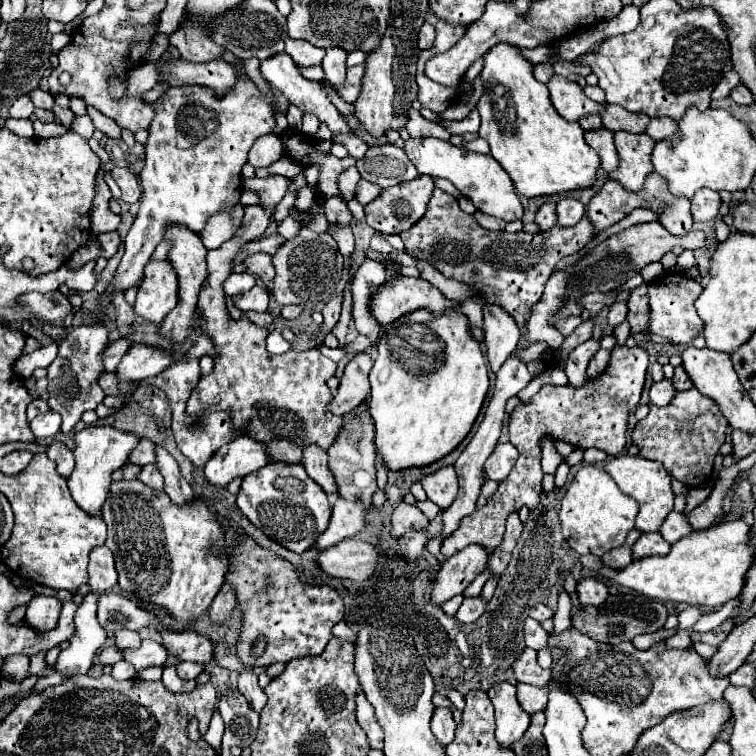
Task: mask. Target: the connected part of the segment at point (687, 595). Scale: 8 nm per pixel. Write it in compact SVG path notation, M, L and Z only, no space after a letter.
M742 518L712 526L702 532L690 532L686 538L678 540L666 556L640 558L622 570L612 570L602 562L602 558L594 556L580 556L580 562L598 578L636 590L644 596L658 598L662 602L686 602L698 608L718 608L736 598L744 586L746 570L752 564L748 532L750 526Z

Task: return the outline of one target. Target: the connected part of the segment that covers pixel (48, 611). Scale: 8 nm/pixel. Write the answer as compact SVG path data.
M34 596L26 608L26 624L36 628L38 632L48 632L56 626L60 616L62 602L52 596Z

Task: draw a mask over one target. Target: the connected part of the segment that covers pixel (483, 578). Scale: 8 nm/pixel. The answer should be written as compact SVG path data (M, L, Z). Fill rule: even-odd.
M488 569L482 572L482 574L480 574L480 576L477 576L474 582L472 582L472 584L470 584L470 586L468 586L468 588L466 588L466 590L463 592L464 597L477 597L480 595L484 584L488 579L491 578L491 576L492 572L490 572Z

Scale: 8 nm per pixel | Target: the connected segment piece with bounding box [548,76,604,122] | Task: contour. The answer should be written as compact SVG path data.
M552 76L548 82L548 90L556 112L568 122L578 122L580 118L590 114L600 114L604 108L604 104L592 102L577 82L565 77Z

